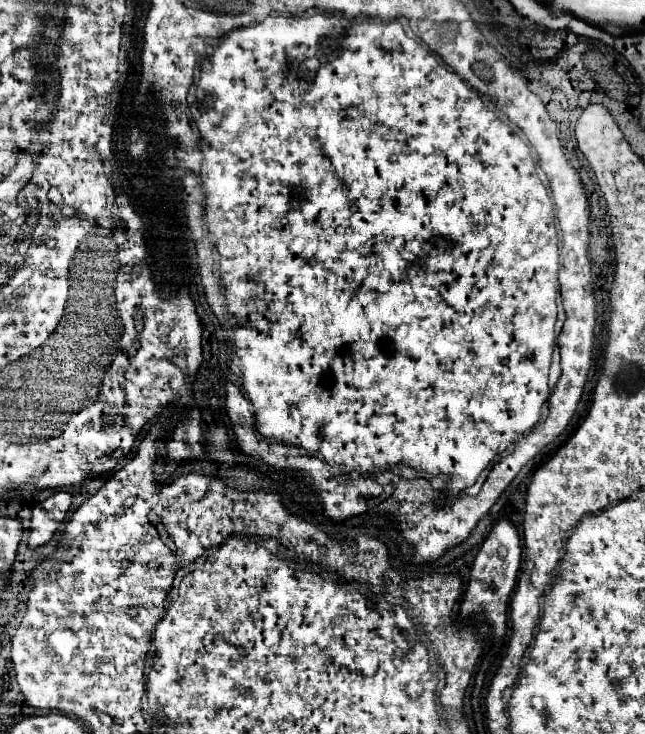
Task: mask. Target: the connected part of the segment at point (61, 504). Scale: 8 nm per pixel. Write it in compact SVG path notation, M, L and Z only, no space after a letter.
M57 491L49 499L33 507L33 517L31 517L31 527L29 527L29 547L31 549L45 545L53 537L59 523L67 517L71 499L73 497L67 491Z

